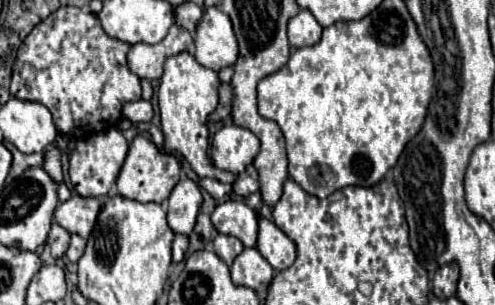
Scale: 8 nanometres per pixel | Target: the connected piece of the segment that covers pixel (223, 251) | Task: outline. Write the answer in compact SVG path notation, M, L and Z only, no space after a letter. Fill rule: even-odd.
M219 234L219 236L213 240L213 246L215 246L217 256L219 256L227 266L231 266L233 260L243 252L243 244L241 244L237 238L233 238L233 236L223 236L223 234Z

